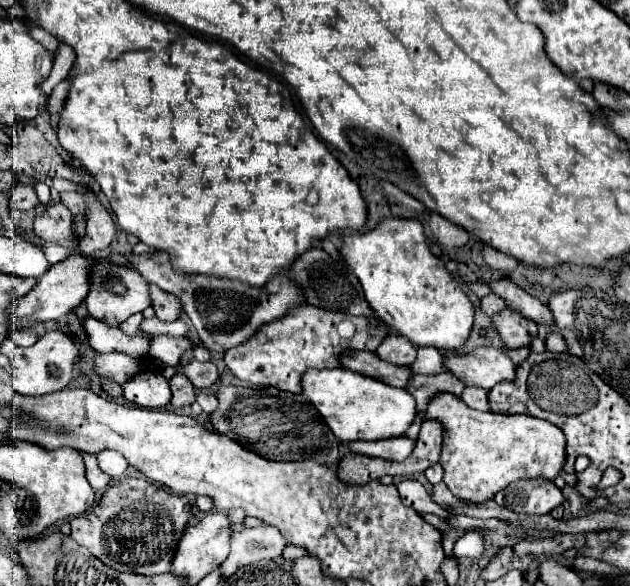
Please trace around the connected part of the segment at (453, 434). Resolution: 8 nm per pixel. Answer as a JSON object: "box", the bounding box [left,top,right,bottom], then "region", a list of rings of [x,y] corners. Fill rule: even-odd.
{"box":[426,393,566,503],"region":[[[450,393],[430,405],[426,419],[438,419],[446,427],[440,455],[444,483],[464,501],[484,503],[518,479],[556,479],[566,463],[566,437],[562,429],[544,419],[472,411],[466,403],[454,401]]]}

